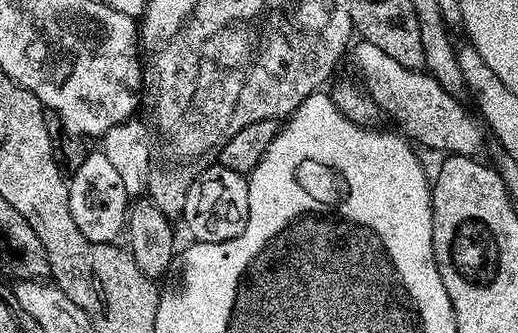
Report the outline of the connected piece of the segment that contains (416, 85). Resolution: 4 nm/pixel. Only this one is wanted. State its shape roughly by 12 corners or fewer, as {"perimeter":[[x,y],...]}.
{"perimeter":[[363,40],[362,85],[413,143],[477,157],[486,130],[424,70]]}

